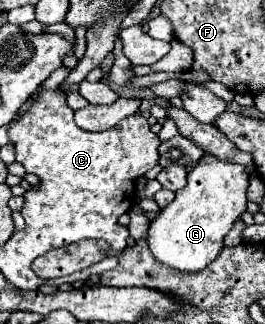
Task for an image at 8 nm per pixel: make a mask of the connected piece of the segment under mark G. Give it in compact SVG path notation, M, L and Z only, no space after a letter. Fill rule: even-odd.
M204 154L202 160L188 172L188 184L176 192L176 198L160 210L158 218L150 222L148 228L148 244L156 260L168 264L170 268L182 272L198 272L204 270L224 246L222 240L230 232L232 224L246 212L246 190L248 190L248 174L242 164L232 164L226 160L216 160L212 154Z

